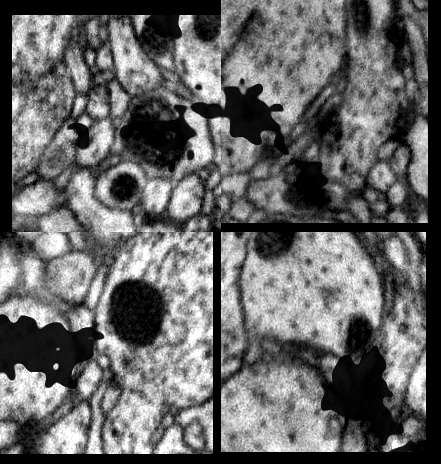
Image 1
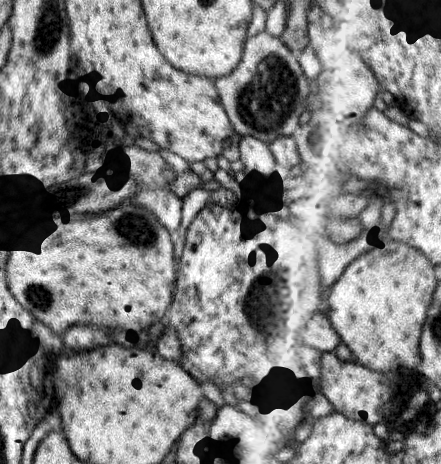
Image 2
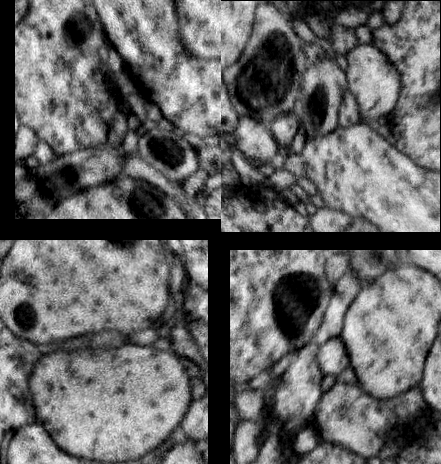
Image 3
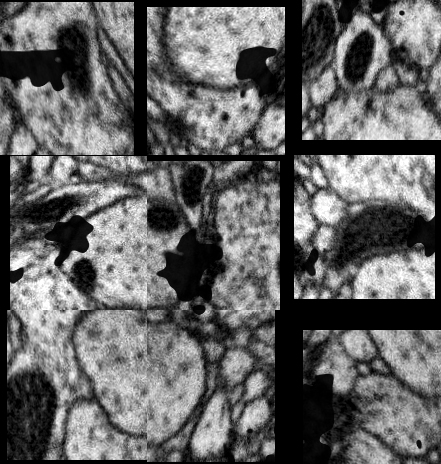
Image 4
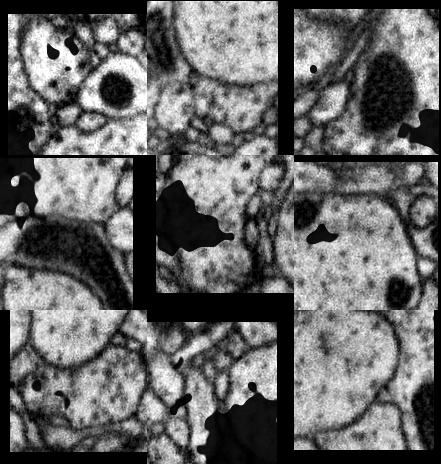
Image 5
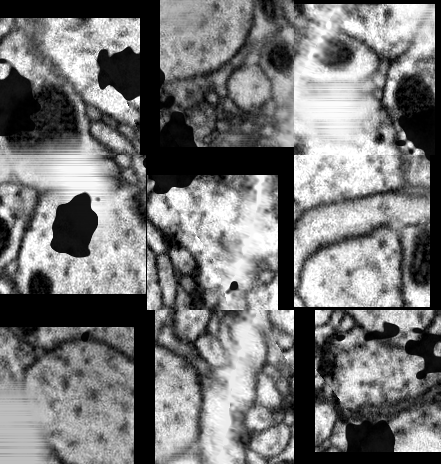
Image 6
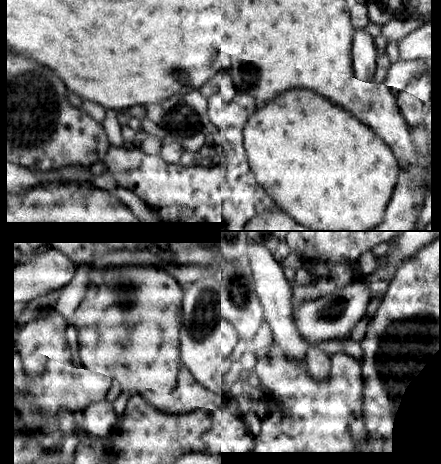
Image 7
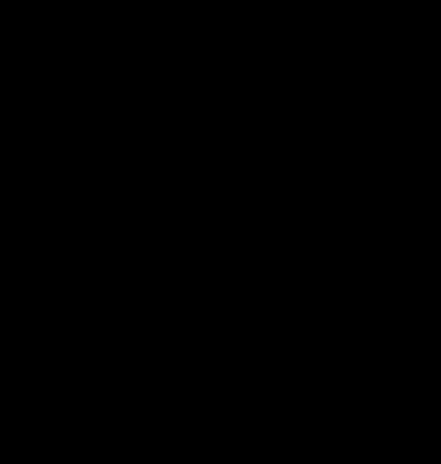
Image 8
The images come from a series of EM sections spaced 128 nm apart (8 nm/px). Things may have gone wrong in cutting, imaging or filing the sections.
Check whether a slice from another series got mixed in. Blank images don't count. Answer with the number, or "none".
none

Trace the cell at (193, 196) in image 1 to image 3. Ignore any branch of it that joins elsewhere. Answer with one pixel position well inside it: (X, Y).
(254, 141)

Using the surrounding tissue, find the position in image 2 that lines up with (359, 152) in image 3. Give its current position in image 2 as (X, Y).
(372, 131)

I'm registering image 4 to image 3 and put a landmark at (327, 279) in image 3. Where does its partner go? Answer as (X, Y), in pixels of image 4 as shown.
(330, 246)

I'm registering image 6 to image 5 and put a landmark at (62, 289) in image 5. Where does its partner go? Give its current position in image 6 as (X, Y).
(347, 265)

